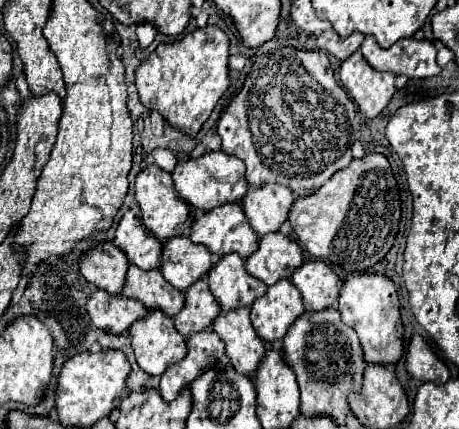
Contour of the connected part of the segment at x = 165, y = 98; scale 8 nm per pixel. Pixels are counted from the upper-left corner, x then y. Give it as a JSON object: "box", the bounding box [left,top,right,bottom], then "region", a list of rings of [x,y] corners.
{"box":[136,25,228,137],"region":[[[218,25],[198,27],[174,43],[160,43],[136,69],[140,101],[192,137],[210,117],[228,85],[228,37]]]}

